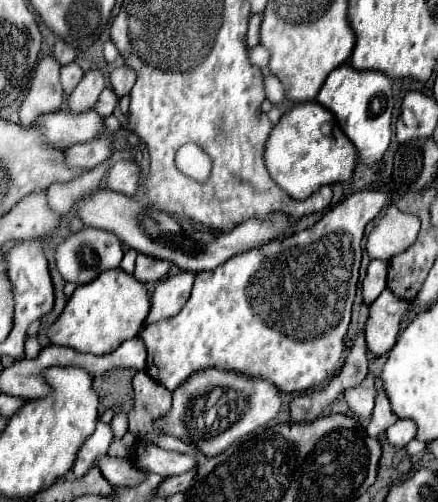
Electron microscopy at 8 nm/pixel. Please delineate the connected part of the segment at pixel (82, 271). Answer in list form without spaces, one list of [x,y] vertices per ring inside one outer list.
[[[86,227],[78,233],[72,233],[68,239],[64,239],[56,247],[54,259],[56,259],[56,269],[58,269],[58,273],[62,275],[64,281],[76,283],[76,285],[86,285],[86,283],[92,283],[94,277],[98,277],[106,269],[118,267],[120,261],[122,261],[122,255],[124,255],[122,243],[118,241],[118,237],[114,233]]]

